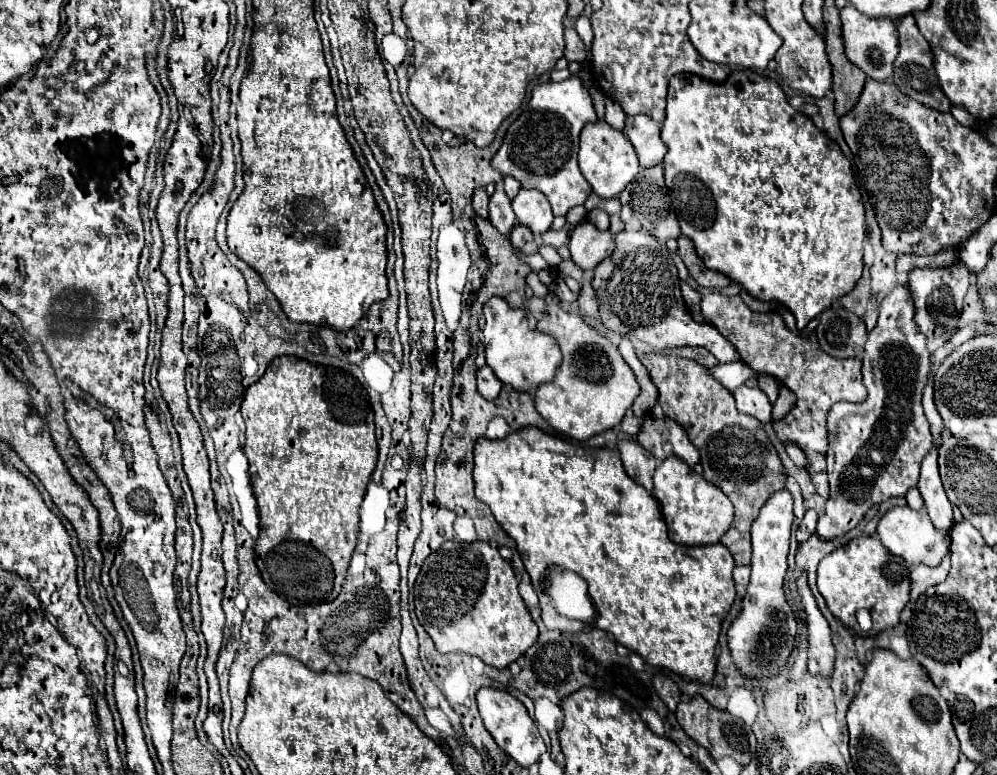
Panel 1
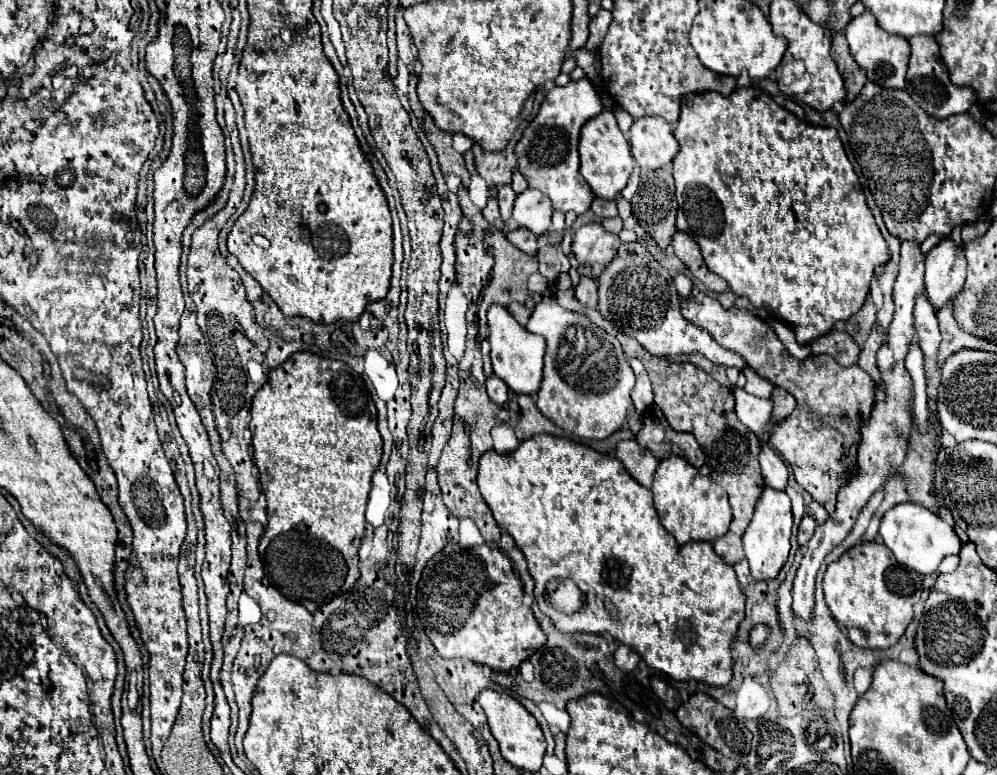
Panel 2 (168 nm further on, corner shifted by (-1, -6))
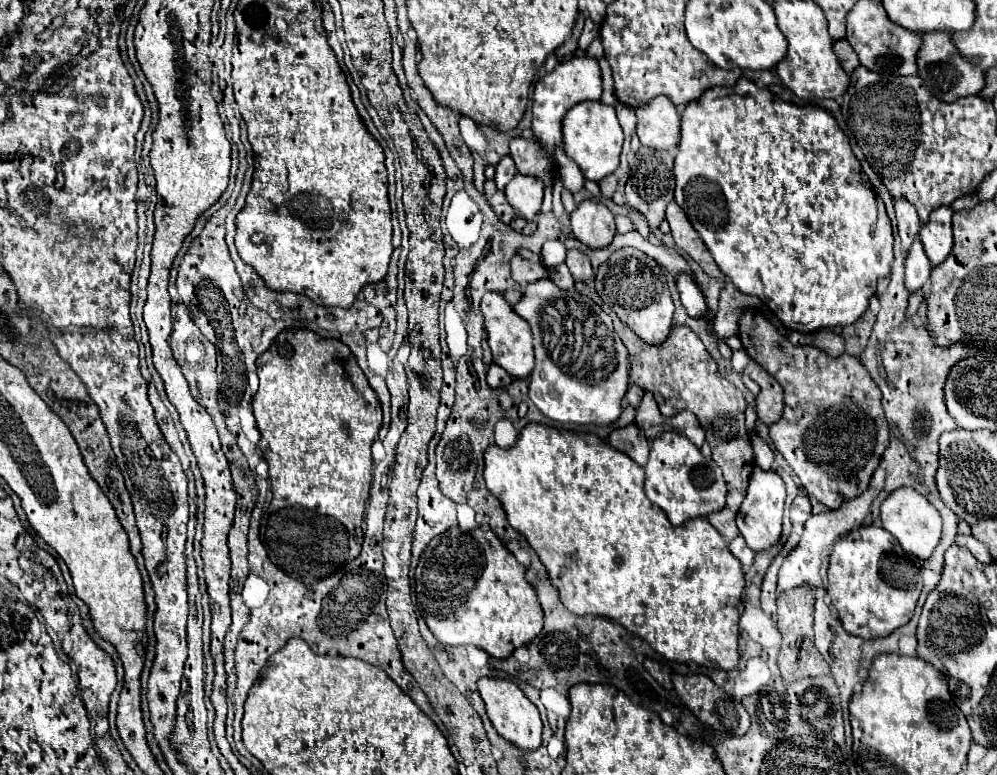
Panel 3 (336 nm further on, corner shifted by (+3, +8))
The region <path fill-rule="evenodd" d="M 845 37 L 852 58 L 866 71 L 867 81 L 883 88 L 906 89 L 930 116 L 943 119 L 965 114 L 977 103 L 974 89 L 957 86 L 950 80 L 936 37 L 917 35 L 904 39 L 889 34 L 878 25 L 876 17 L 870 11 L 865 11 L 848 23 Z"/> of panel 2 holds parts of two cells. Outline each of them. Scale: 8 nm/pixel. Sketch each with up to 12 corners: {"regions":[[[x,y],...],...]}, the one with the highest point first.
{"regions":[[[870,11],[845,37],[867,81],[905,89],[908,39],[885,32]],[[917,35],[905,89],[930,116],[968,113],[976,91],[950,80],[936,37]]]}

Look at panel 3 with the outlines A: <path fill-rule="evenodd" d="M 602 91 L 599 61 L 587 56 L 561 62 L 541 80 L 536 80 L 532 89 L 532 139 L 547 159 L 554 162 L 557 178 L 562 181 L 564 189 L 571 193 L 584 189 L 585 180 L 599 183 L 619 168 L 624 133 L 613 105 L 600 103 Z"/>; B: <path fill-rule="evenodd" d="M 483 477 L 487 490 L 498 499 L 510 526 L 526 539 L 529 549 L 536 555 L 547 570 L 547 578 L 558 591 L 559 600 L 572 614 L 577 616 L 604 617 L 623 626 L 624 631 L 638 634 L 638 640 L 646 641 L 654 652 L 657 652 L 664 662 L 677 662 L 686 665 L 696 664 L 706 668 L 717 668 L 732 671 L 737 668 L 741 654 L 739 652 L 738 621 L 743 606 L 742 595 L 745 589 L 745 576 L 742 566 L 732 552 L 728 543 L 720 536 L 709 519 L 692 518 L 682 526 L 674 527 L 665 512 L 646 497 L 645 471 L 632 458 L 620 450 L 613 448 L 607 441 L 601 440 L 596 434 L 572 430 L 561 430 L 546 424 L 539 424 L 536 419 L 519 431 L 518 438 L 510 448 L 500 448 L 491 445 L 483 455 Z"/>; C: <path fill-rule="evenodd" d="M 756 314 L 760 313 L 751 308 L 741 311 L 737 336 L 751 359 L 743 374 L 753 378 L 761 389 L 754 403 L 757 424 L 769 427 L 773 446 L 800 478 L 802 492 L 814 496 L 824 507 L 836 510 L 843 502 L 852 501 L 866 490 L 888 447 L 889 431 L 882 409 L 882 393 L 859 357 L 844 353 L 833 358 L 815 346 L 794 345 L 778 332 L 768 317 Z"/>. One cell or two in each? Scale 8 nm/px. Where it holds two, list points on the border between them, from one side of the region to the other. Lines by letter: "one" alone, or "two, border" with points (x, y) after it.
A: two, border (598, 101), (578, 102), (566, 112), (561, 121), (563, 150), (579, 167), (585, 179)
B: one
C: two, border (751, 361), (753, 360), (761, 365), (783, 390), (782, 413), (780, 418), (769, 427)

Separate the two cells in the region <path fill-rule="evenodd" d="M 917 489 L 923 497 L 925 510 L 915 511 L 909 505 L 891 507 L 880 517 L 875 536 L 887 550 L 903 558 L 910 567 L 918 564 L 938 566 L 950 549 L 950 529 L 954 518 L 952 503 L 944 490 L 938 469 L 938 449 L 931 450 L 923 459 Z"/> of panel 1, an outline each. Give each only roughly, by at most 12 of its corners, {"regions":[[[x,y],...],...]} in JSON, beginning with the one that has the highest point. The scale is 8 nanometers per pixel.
{"regions":[[[937,448],[923,459],[917,489],[935,529],[950,531],[952,503]],[[891,507],[875,536],[910,567],[938,566],[950,549],[926,510]]]}

